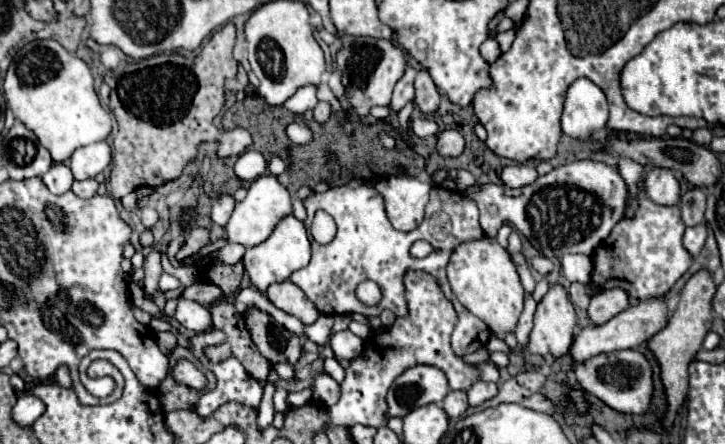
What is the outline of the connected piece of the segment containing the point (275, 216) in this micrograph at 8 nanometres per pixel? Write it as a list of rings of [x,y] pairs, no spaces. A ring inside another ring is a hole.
[[[261,176],[253,180],[253,184],[249,186],[247,198],[235,206],[225,226],[225,232],[229,242],[237,242],[237,244],[243,244],[245,248],[251,248],[265,242],[269,238],[269,232],[273,232],[273,228],[279,224],[279,220],[283,220],[289,214],[293,214],[293,206],[291,206],[291,194],[287,192],[287,188],[281,186],[275,176]]]

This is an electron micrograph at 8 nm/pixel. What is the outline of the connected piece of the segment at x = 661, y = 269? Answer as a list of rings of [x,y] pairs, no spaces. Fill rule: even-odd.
[[[637,192],[637,210],[631,218],[623,216],[609,238],[593,252],[593,272],[591,280],[587,284],[573,282],[569,286],[569,298],[575,306],[581,310],[587,310],[591,294],[589,288],[595,292],[609,290],[609,288],[621,288],[629,296],[635,296],[637,300],[647,300],[653,296],[663,296],[673,288],[673,284],[689,270],[691,256],[683,248],[683,232],[685,224],[681,220],[679,208],[667,208],[653,204],[645,192]]]

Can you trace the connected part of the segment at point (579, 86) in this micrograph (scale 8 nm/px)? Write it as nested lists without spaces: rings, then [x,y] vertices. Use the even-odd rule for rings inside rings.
[[[587,78],[575,80],[565,96],[561,128],[575,140],[585,140],[605,128],[609,118],[607,98],[599,86]]]

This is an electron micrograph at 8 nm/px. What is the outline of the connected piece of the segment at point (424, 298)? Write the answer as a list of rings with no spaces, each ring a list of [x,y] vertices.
[[[407,270],[405,272],[405,300],[407,300],[407,316],[395,318],[389,328],[371,330],[365,338],[365,352],[351,360],[349,368],[345,370],[345,380],[341,382],[341,398],[335,406],[329,406],[329,418],[335,426],[385,426],[385,394],[393,380],[401,376],[407,368],[429,364],[441,368],[447,376],[451,390],[469,390],[479,380],[479,370],[473,364],[465,364],[453,350],[451,350],[451,332],[457,324],[457,312],[447,296],[441,292],[441,286],[433,274],[421,270]]]

